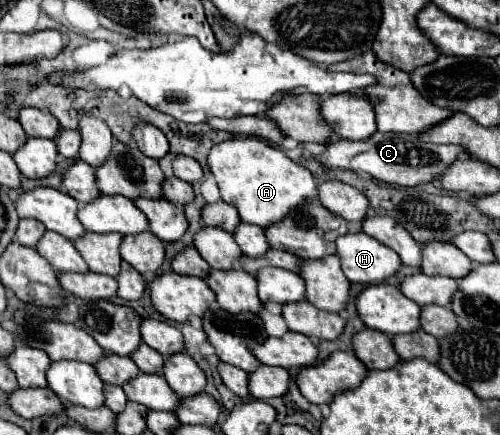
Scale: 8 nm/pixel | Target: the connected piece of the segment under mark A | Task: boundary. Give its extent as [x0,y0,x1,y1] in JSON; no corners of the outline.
[208,139,320,229]

